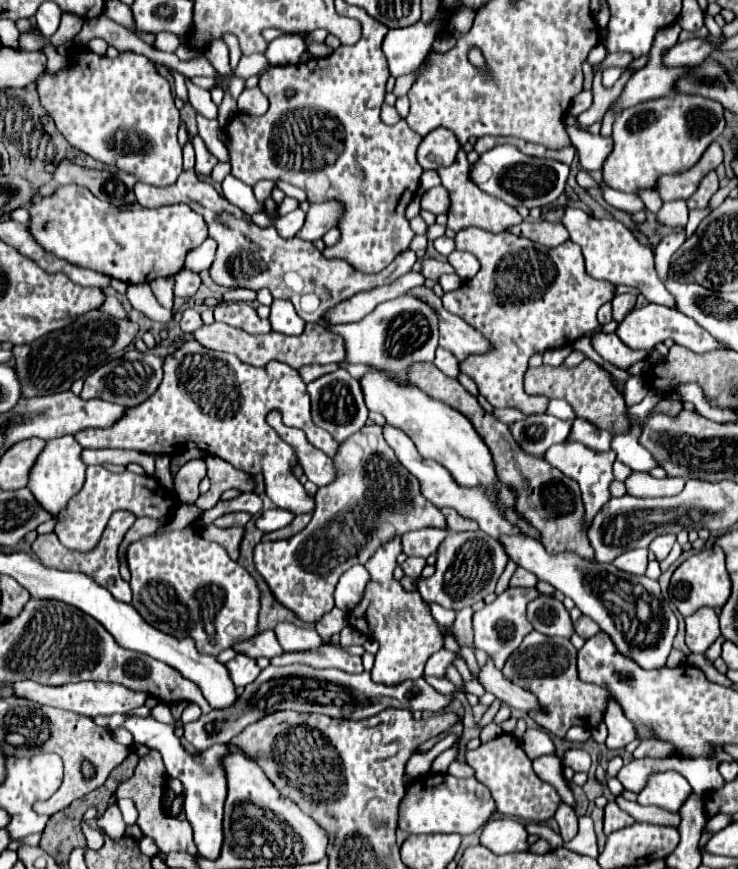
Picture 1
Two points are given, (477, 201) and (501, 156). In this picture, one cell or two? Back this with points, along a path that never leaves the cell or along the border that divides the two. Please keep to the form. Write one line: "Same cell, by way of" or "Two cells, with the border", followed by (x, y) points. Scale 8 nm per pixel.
Two cells, with the border (472, 165), (470, 177), (483, 192), (499, 198), (499, 200), (503, 200), (503, 202), (517, 209)

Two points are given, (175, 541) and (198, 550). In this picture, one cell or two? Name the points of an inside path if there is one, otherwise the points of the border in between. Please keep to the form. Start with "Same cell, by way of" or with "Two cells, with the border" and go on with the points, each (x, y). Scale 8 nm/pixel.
Same cell, by way of (191, 538)

